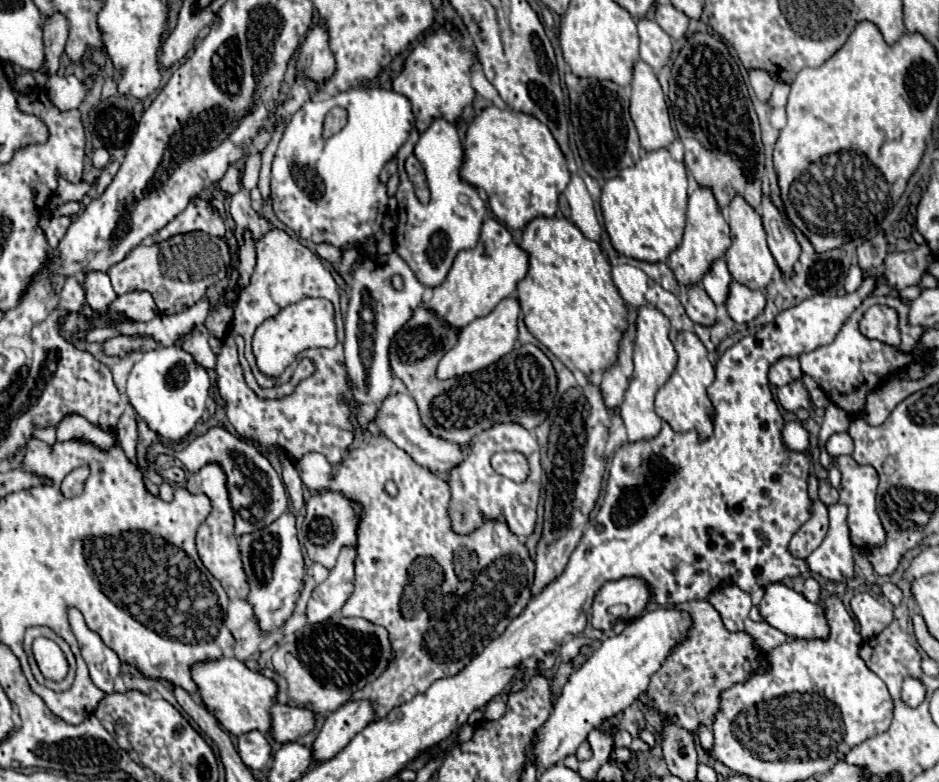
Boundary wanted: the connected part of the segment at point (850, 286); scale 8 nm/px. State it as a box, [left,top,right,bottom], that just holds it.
[844,264,862,292]

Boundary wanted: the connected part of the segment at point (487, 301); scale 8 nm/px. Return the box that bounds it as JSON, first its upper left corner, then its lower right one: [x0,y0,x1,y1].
[426,218,528,328]

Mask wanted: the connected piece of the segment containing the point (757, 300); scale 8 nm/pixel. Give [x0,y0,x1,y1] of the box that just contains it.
[726,282,766,324]

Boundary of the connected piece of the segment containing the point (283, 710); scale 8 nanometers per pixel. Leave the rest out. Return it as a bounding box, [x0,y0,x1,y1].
[272,704,316,744]

